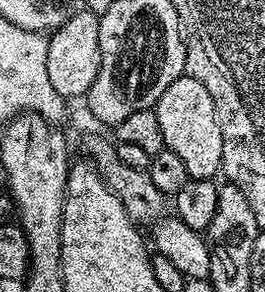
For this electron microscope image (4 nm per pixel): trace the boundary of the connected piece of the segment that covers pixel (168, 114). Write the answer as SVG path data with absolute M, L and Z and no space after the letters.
M185 73L172 82L170 89L166 89L162 97L158 97L154 110L158 125L162 128L165 148L173 151L186 164L189 179L215 180L216 170L224 159L226 144L218 113L214 109L214 97L206 93L206 85Z

